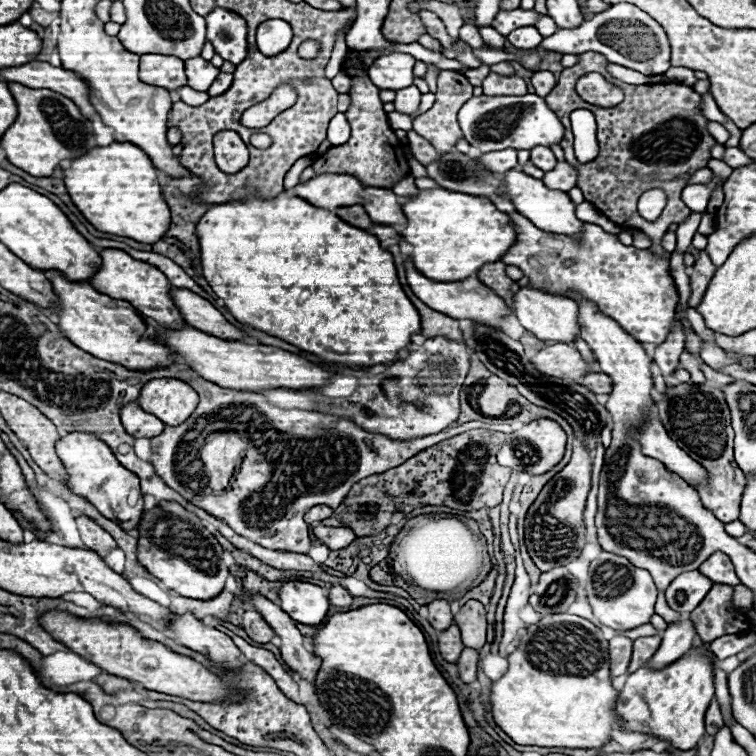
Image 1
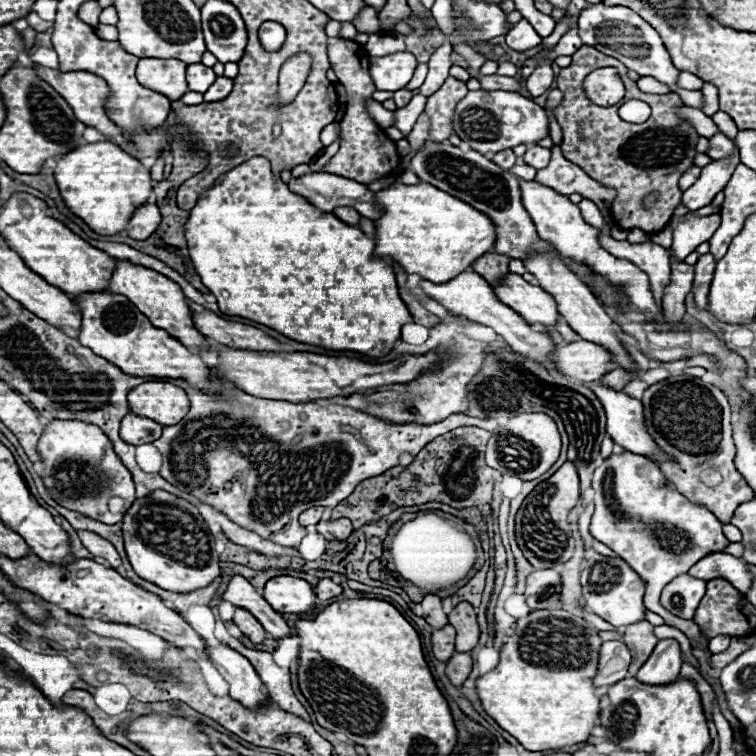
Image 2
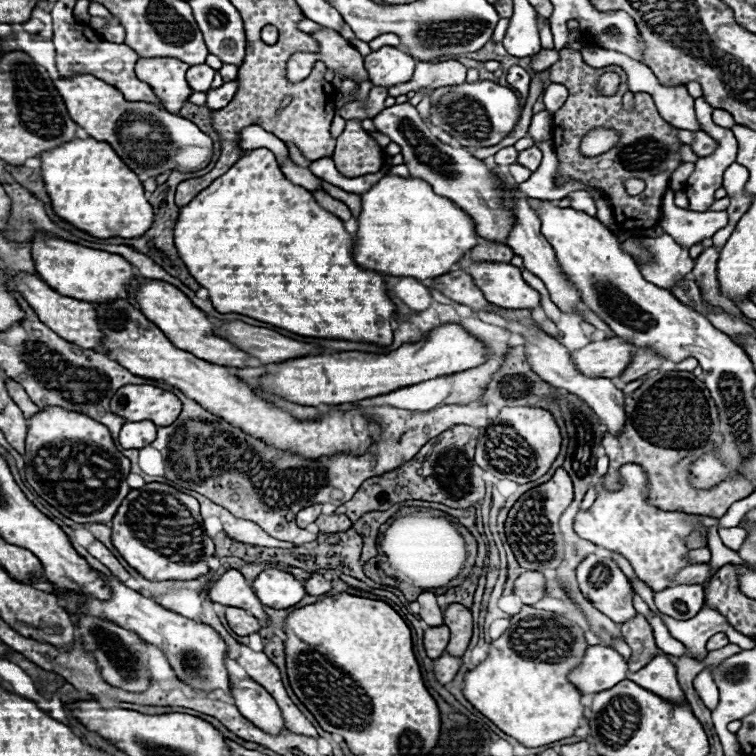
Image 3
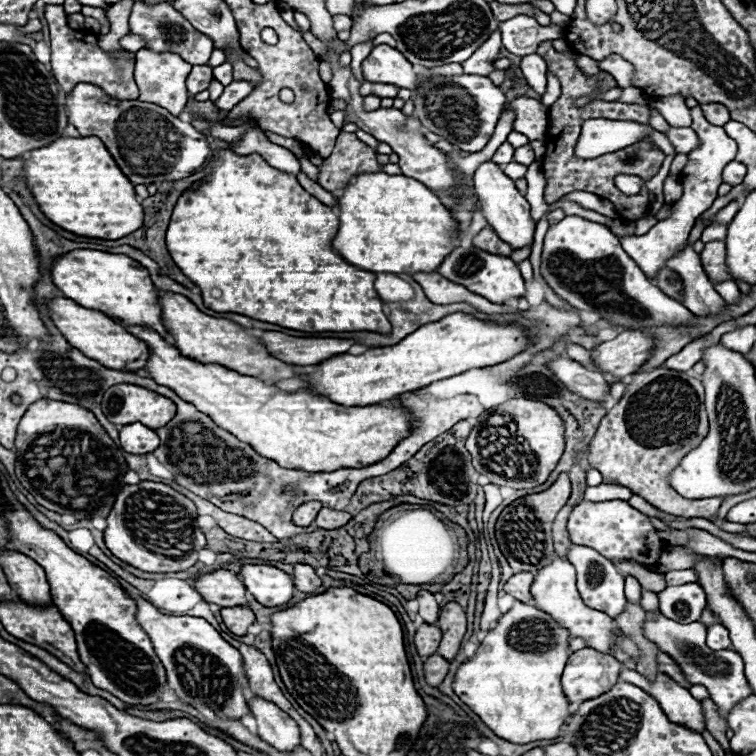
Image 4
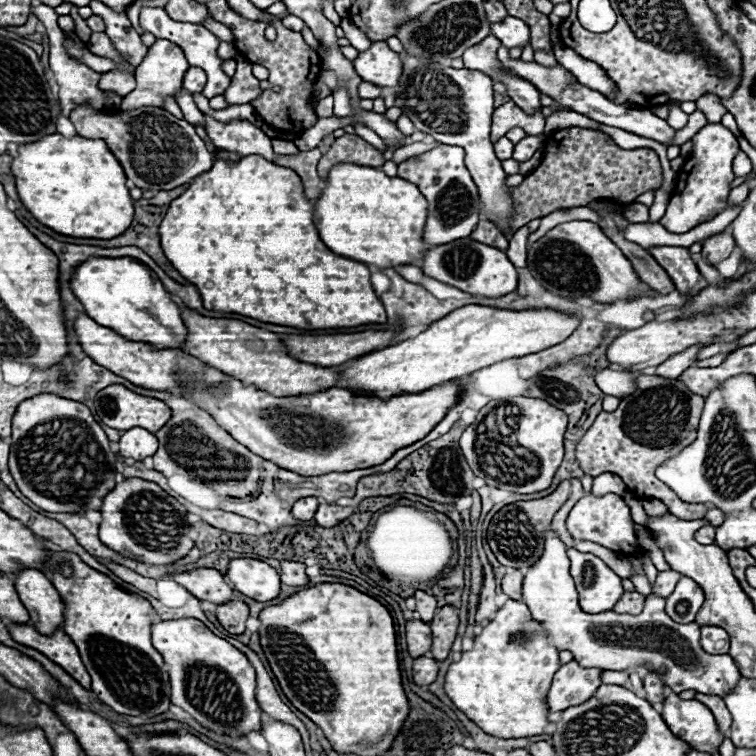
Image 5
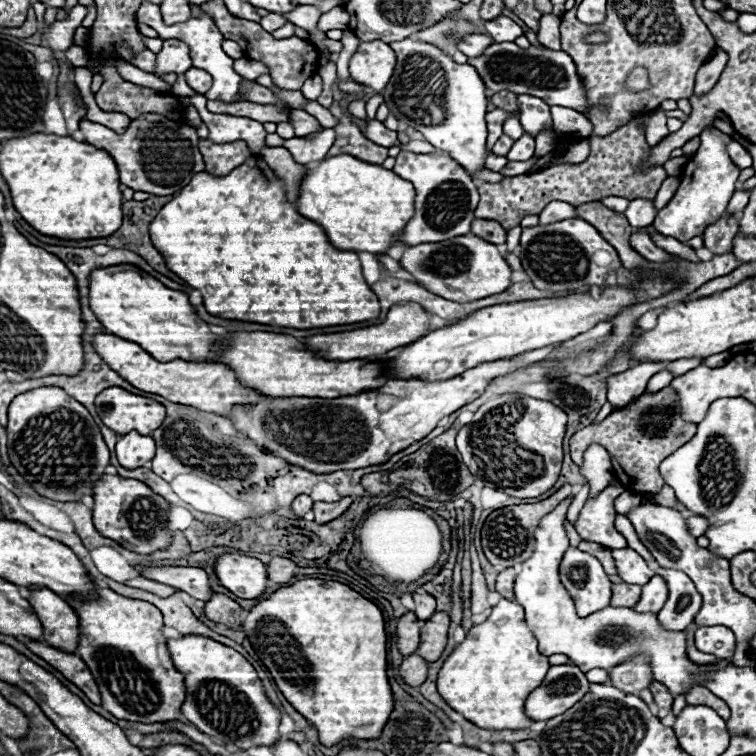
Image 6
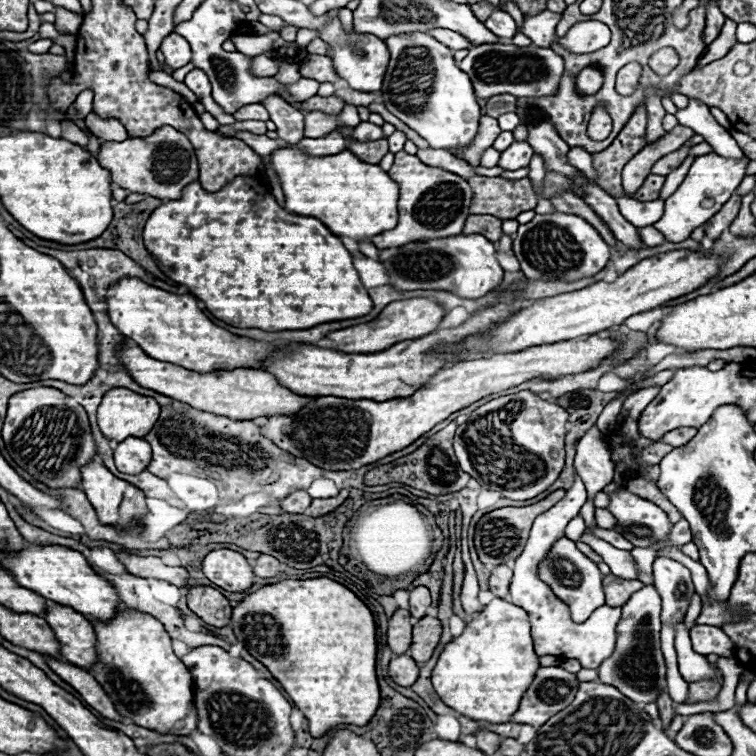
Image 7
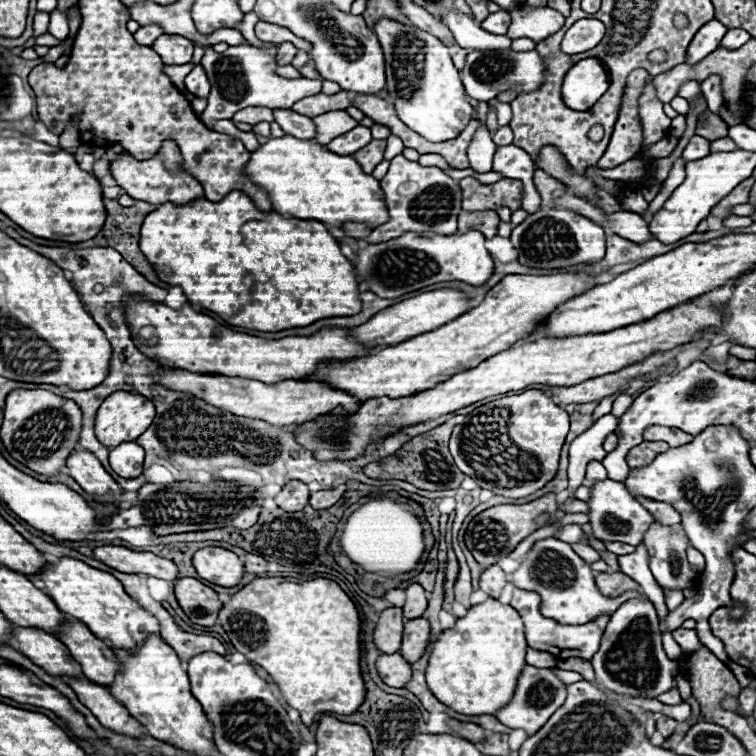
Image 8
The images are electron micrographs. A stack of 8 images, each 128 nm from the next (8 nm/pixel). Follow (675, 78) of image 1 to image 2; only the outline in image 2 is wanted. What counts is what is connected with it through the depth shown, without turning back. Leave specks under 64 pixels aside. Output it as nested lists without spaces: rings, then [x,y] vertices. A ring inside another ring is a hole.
[[[680,72],[680,82],[678,82],[678,86],[688,88],[688,90],[702,90],[702,84],[704,84],[704,80],[700,80],[698,76],[694,76],[694,74],[690,74],[690,72]]]

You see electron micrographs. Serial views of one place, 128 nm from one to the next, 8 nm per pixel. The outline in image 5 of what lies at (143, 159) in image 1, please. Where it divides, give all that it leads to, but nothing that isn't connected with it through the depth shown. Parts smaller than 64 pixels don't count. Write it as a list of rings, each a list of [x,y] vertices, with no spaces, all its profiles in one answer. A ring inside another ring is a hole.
[[[60,134],[44,136],[38,144],[22,144],[18,146],[18,156],[12,158],[12,176],[16,182],[18,196],[26,210],[44,226],[58,234],[76,236],[76,238],[102,238],[110,240],[120,236],[132,222],[134,208],[132,198],[126,188],[126,176],[122,172],[120,162],[108,150],[102,140],[88,138],[64,138]]]

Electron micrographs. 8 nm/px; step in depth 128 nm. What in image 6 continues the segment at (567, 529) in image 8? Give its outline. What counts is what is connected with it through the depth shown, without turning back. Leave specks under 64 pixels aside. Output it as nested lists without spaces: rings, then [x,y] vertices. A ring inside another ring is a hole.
[[[608,548],[608,550],[612,552],[618,576],[624,582],[644,586],[646,580],[650,580],[650,576],[654,576],[654,572],[646,566],[646,562],[632,548]]]

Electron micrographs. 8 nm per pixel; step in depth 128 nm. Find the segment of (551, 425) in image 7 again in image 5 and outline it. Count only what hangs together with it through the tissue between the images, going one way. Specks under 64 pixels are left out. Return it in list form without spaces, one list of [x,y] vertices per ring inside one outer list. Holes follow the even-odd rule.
[[[516,396],[510,400],[512,404],[516,404],[520,408],[520,416],[518,416],[518,430],[514,432],[516,434],[516,440],[518,444],[522,444],[524,448],[530,448],[530,450],[536,450],[534,454],[538,456],[542,468],[540,468],[540,474],[538,474],[538,480],[530,480],[530,484],[522,484],[522,494],[534,494],[534,492],[542,492],[546,488],[550,488],[552,484],[552,478],[562,462],[562,456],[564,456],[564,446],[562,446],[562,440],[564,440],[564,432],[566,432],[566,420],[568,416],[560,410],[560,408],[554,408],[552,404],[546,404],[546,400],[538,400],[538,398],[526,398],[526,396]]]

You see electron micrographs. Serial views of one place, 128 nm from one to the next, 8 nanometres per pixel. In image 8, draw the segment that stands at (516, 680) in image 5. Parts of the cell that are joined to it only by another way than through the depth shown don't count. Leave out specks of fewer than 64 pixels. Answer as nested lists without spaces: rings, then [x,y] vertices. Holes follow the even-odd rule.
[[[488,598],[468,608],[466,616],[456,618],[456,624],[434,640],[426,666],[428,688],[442,704],[460,714],[494,714],[514,694],[516,678],[526,666],[526,646],[520,614],[512,606]]]

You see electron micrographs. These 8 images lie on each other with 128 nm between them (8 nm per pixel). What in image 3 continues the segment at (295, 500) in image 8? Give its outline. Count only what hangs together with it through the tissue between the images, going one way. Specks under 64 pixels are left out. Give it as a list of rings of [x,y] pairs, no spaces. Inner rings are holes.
[[[314,504],[314,506],[308,506],[308,508],[302,508],[302,510],[296,514],[296,524],[298,524],[300,528],[306,528],[310,522],[314,522],[314,520],[320,516],[320,510],[322,510],[320,504]]]

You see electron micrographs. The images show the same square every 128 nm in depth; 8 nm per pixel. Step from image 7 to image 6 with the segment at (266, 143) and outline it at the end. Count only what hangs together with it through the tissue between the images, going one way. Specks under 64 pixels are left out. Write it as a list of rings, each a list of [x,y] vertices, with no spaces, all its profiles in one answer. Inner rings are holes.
[[[324,128],[322,132],[310,136],[310,138],[290,138],[284,140],[284,148],[290,150],[292,158],[300,164],[310,164],[310,162],[318,162],[326,158],[326,152],[332,148],[336,140],[336,132],[332,128]]]

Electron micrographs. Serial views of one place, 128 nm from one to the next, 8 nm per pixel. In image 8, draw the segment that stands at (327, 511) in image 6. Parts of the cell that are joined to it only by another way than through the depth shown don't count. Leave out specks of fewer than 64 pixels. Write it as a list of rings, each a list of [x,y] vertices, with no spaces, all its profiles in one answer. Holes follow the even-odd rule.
[[[342,484],[342,486],[336,486],[336,488],[332,488],[332,490],[312,492],[312,494],[310,494],[310,506],[312,506],[314,510],[330,508],[330,506],[334,506],[334,504],[342,498],[344,492],[346,492],[346,486],[344,486],[344,484]]]

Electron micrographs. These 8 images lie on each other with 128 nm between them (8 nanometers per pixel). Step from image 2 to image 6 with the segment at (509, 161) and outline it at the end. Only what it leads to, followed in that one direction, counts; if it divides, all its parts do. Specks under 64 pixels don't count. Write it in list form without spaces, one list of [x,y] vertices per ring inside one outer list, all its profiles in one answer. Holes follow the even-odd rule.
[[[502,134],[500,138],[498,138],[498,142],[494,144],[494,148],[492,148],[492,152],[494,154],[498,154],[498,156],[506,156],[506,152],[512,148],[512,144],[514,144],[514,140],[510,138],[510,136],[506,136],[506,134]]]

